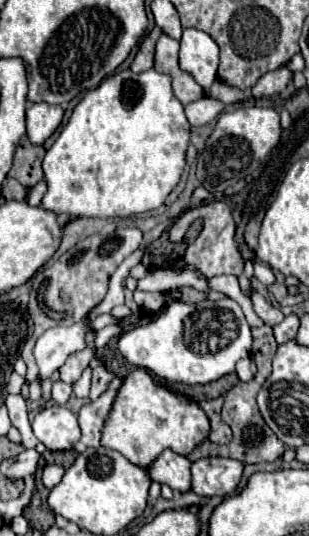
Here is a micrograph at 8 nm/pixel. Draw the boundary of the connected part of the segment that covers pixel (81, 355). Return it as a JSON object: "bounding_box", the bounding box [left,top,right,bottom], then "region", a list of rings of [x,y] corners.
{"bounding_box":[59,329,97,383],"region":[[[91,329],[91,331],[87,331],[87,335],[85,335],[85,343],[87,343],[85,349],[75,351],[75,353],[71,353],[71,355],[67,357],[65,365],[59,369],[59,375],[61,375],[63,381],[67,381],[67,383],[79,381],[83,369],[89,367],[89,361],[95,357],[95,351],[97,351],[93,339],[95,339],[95,335],[93,335],[93,329]]]}

